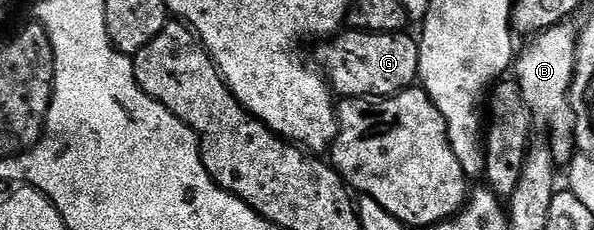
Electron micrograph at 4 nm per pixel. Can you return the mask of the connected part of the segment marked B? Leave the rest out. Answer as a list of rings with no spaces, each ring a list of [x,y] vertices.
[[[561,25],[548,31],[539,32],[524,52],[519,52],[514,63],[514,79],[520,84],[525,95],[526,105],[532,111],[533,120],[548,130],[552,155],[557,164],[567,165],[572,162],[576,146],[576,118],[572,112],[570,92],[572,79],[576,76],[577,28]]]

